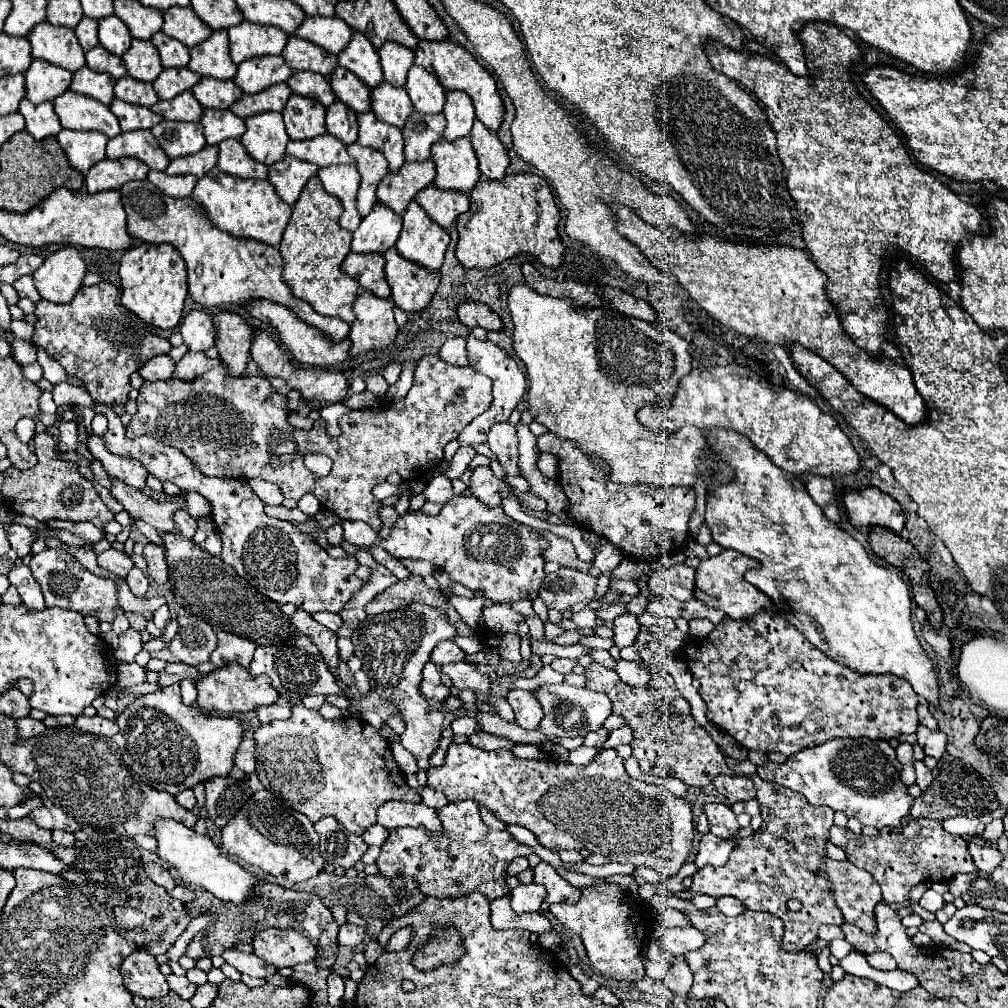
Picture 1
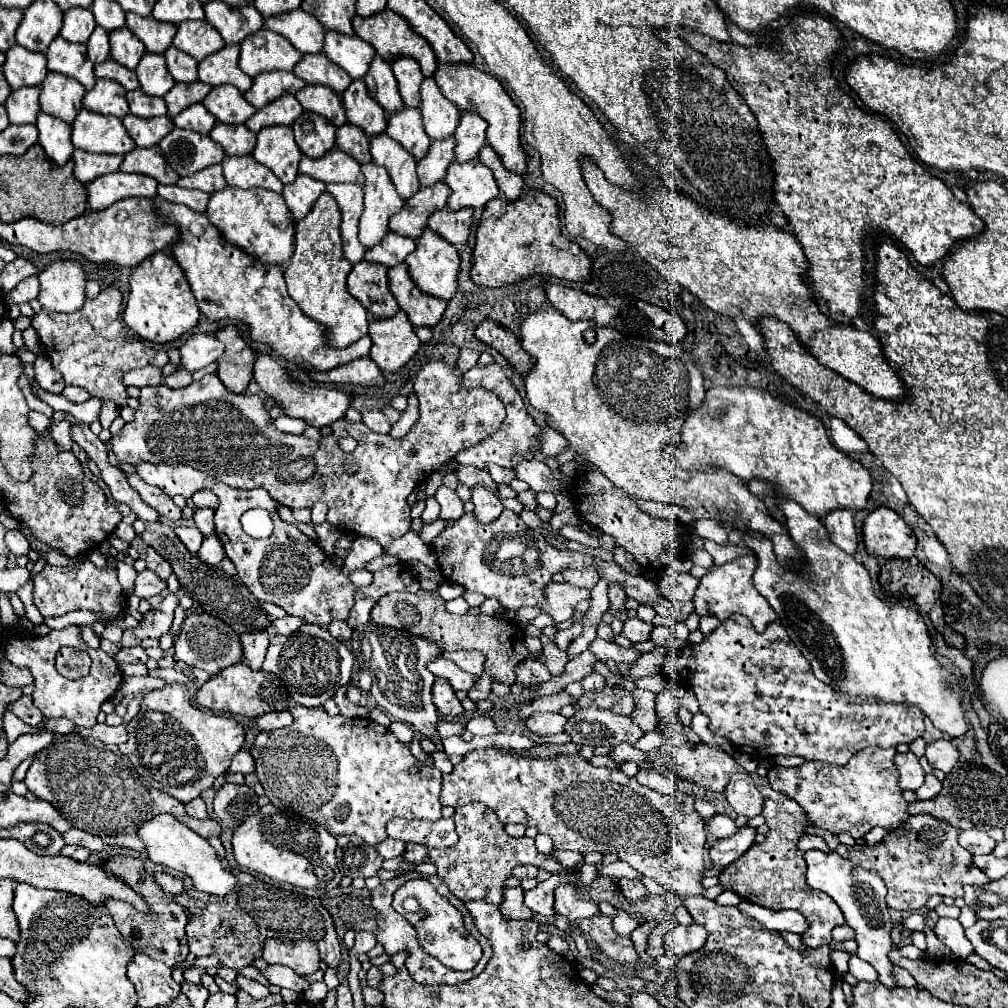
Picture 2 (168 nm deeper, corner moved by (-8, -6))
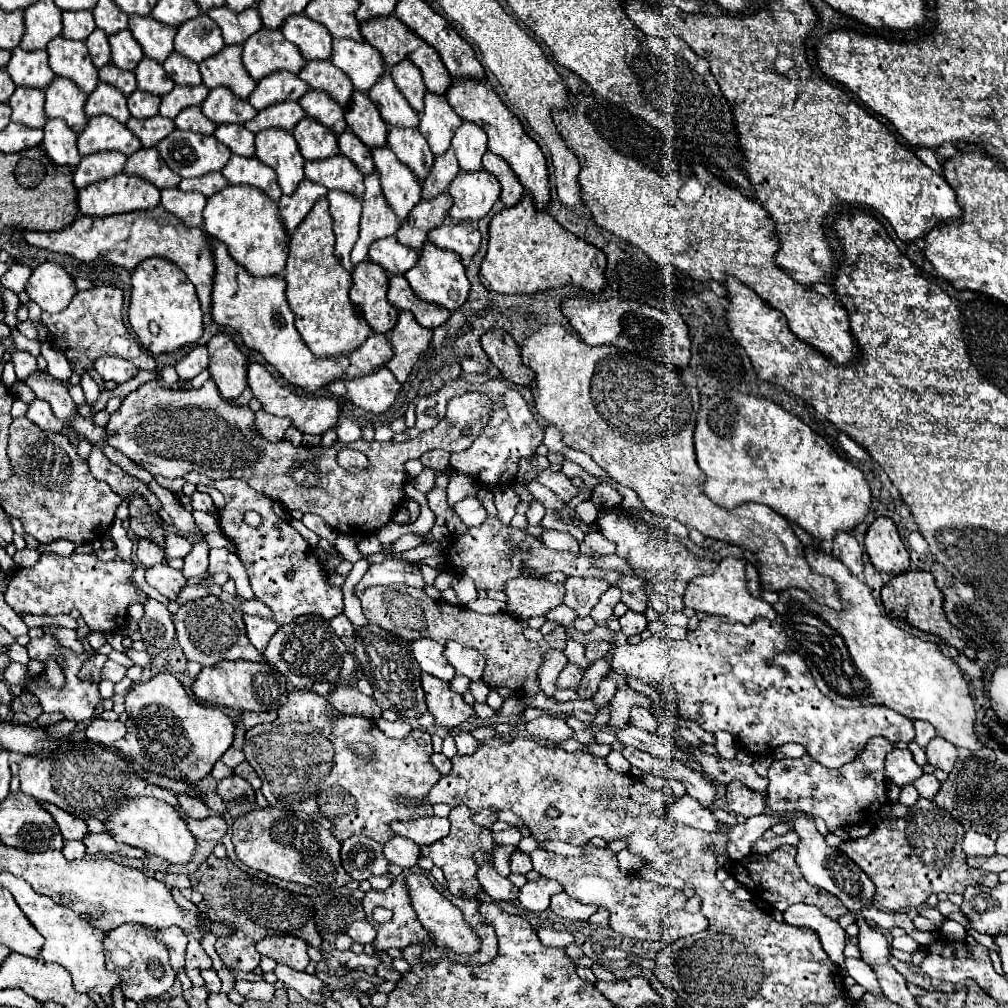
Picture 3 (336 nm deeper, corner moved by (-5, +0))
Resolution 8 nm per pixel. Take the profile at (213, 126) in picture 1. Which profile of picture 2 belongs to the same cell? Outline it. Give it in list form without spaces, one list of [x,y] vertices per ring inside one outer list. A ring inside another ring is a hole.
[[[216,124],[214,130],[210,132],[210,138],[214,142],[218,142],[226,150],[226,156],[246,156],[256,148],[256,134],[248,132],[248,128],[244,124],[236,124],[236,126],[232,126],[232,124]]]

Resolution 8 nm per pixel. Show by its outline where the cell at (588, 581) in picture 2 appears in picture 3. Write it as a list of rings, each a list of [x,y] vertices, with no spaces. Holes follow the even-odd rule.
[[[569,576],[565,580],[565,604],[577,612],[577,616],[585,618],[591,614],[593,606],[599,602],[599,596],[609,588],[609,582],[597,578],[575,578]]]

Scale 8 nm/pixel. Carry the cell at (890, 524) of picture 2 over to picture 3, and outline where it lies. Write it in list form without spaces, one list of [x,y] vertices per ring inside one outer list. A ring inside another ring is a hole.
[[[875,518],[865,534],[865,548],[873,566],[887,574],[901,574],[909,570],[909,552],[899,538],[897,526],[891,518]]]

